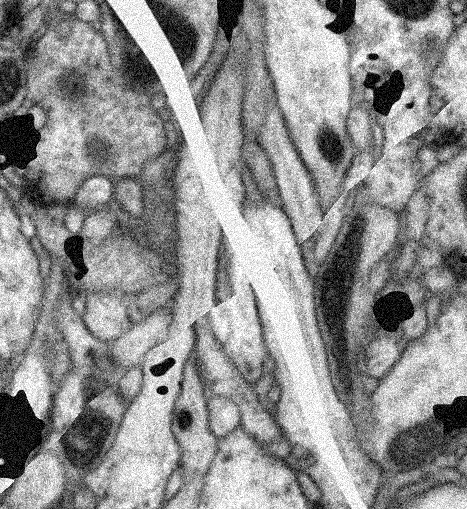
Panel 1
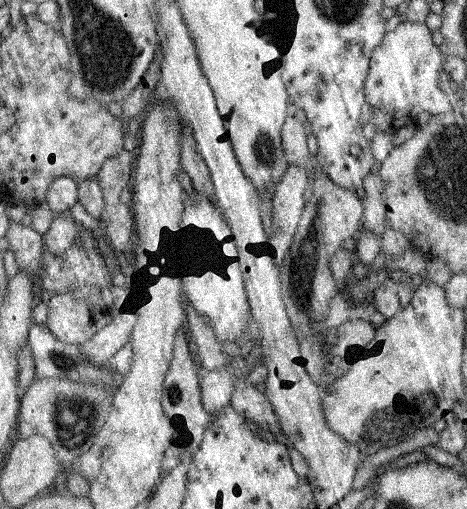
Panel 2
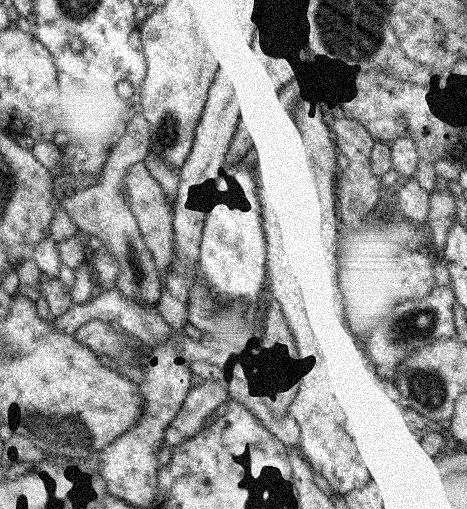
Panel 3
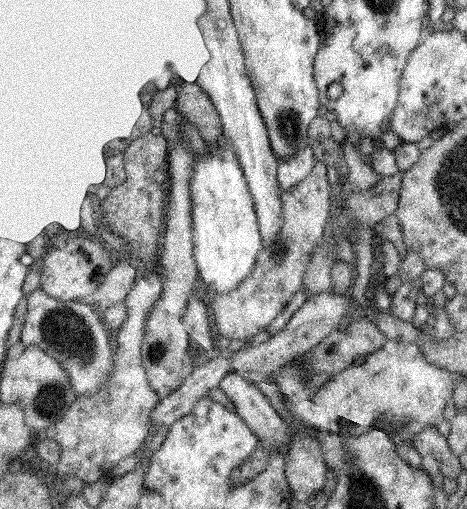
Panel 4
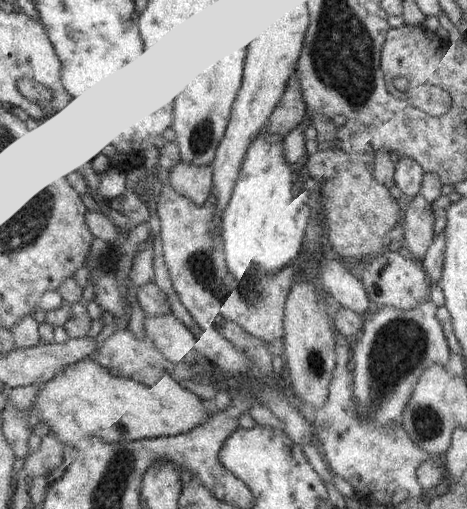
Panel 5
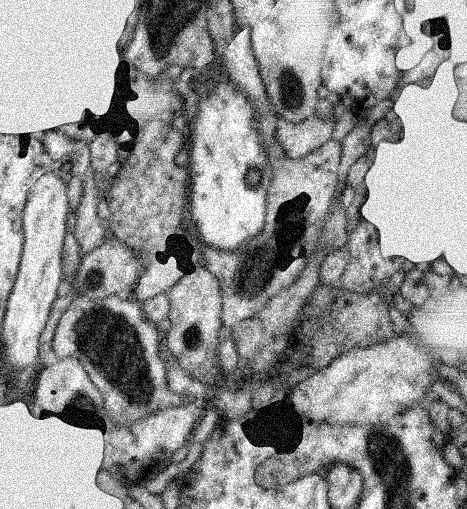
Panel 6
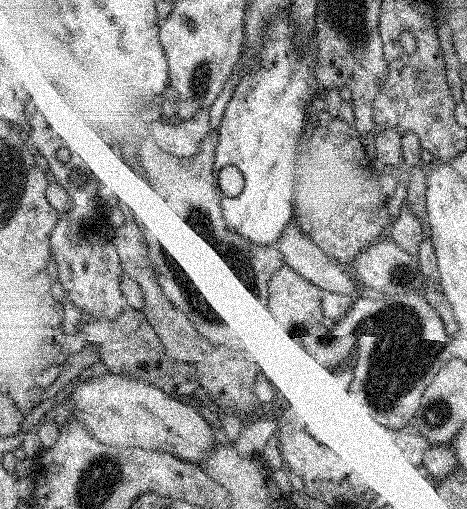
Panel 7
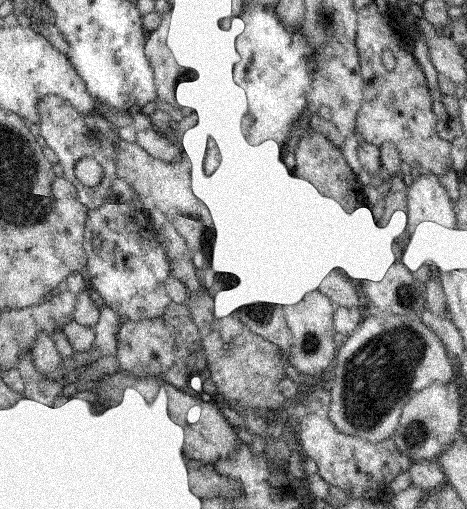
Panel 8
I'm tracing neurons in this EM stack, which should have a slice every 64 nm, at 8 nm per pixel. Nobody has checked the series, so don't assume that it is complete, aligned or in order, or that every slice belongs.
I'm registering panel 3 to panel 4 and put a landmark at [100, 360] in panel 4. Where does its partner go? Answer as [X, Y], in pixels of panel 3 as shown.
[372, 361]

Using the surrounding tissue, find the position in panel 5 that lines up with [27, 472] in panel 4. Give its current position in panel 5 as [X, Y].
[448, 491]

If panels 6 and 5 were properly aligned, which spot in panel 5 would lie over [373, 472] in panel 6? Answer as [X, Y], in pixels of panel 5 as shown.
[130, 485]

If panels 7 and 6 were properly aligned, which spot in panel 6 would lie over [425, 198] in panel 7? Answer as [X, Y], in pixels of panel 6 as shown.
[69, 203]

